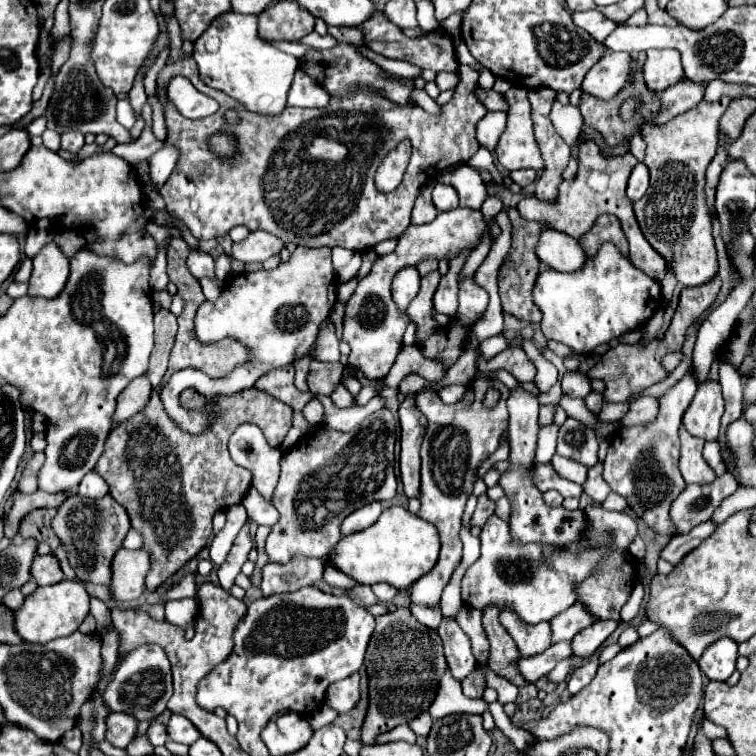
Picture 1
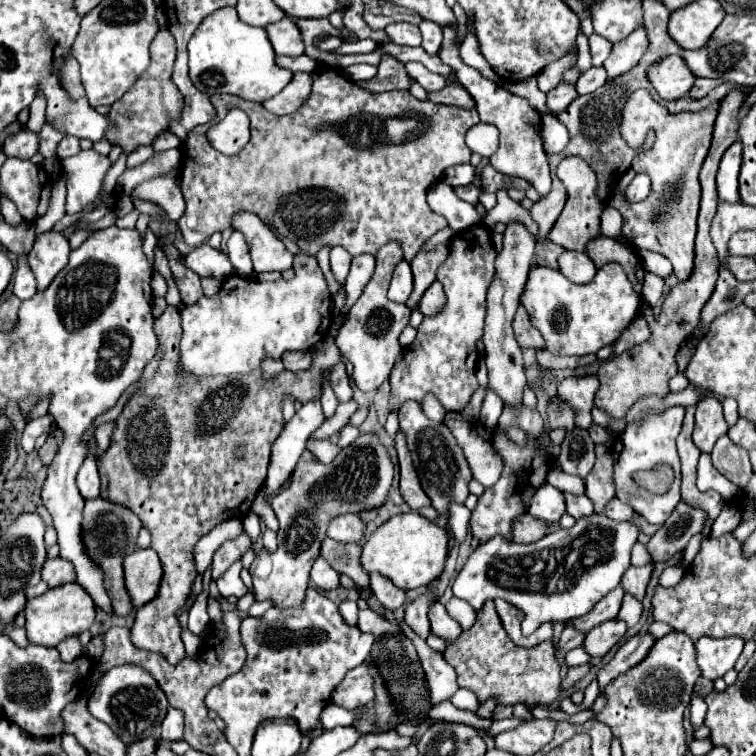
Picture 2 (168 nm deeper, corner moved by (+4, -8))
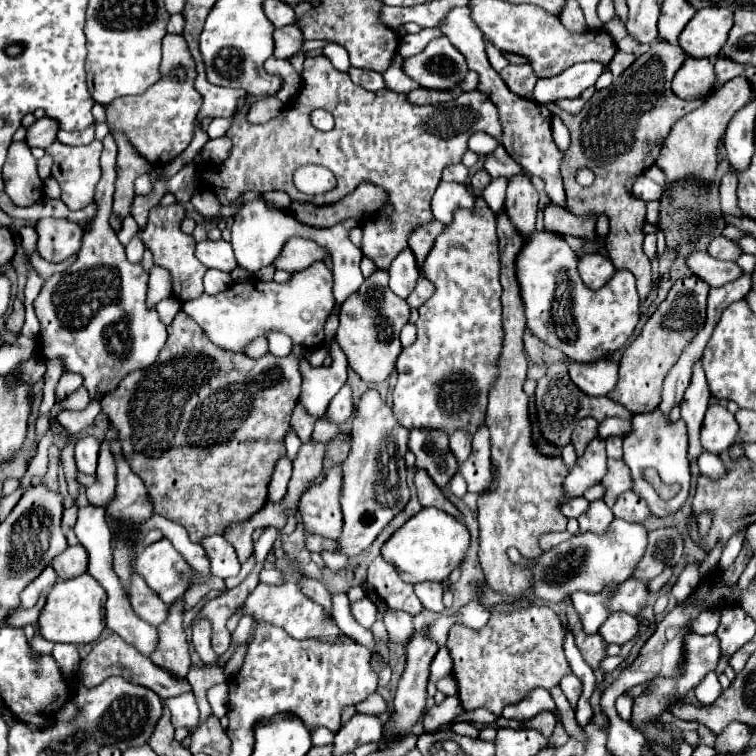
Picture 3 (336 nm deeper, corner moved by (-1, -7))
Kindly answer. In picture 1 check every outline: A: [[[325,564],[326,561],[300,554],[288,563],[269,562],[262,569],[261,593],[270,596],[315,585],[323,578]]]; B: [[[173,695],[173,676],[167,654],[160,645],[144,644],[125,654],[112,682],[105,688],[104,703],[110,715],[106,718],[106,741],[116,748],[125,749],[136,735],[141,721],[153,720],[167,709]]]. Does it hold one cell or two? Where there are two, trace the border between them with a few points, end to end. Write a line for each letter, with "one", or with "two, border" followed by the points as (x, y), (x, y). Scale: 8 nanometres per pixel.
A: one
B: two, border (111, 712), (123, 711), (133, 715), (139, 721)

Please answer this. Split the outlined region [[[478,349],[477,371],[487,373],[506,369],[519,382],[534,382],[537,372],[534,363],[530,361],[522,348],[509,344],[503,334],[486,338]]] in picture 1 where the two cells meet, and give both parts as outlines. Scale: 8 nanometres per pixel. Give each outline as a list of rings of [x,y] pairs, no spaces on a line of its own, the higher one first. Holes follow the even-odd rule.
[[[499,334],[483,340],[478,349],[479,352],[482,353],[484,357],[486,357],[486,359],[491,359],[498,353],[502,353],[502,351],[504,351],[509,346],[510,345],[505,336],[503,336],[503,334]]]
[[[512,344],[509,345],[502,353],[498,353],[491,359],[486,359],[482,353],[477,352],[477,371],[487,373],[498,369],[506,369],[519,382],[534,382],[537,372],[534,363],[530,361],[522,348],[514,347]]]

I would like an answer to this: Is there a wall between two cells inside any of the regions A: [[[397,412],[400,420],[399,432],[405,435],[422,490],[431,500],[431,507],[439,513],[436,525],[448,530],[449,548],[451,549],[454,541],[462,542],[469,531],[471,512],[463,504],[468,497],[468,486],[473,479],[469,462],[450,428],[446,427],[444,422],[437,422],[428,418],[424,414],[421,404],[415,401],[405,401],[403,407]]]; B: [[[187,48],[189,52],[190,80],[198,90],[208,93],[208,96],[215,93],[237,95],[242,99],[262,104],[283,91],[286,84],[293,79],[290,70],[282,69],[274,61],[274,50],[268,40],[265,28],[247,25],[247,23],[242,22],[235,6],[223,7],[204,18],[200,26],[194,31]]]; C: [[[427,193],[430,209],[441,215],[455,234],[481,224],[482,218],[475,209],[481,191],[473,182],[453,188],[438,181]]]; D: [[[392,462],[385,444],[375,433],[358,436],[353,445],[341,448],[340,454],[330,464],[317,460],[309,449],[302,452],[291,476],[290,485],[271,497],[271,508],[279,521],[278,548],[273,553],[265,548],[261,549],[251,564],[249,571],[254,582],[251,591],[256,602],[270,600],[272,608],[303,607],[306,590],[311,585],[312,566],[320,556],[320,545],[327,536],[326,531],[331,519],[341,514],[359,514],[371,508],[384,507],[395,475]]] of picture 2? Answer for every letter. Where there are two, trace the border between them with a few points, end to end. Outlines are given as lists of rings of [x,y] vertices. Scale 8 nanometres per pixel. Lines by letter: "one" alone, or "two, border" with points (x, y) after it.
A: two, border (462, 504), (453, 501), (448, 506), (446, 513), (447, 527), (455, 539)
B: one
C: two, border (454, 188), (453, 191), (460, 199), (475, 205)
D: one

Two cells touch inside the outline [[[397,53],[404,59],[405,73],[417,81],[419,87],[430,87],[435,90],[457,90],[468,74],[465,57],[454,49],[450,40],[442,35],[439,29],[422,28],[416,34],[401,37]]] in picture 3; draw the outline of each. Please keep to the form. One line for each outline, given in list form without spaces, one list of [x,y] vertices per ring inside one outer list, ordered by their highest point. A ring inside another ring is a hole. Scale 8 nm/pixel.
[[[422,28],[420,32],[416,34],[409,34],[401,37],[398,43],[397,53],[401,55],[403,59],[408,59],[420,54],[427,44],[438,36],[441,36],[442,32],[439,29]]]
[[[445,35],[433,38],[420,54],[404,59],[403,68],[419,87],[435,90],[457,90],[468,74],[465,57]]]

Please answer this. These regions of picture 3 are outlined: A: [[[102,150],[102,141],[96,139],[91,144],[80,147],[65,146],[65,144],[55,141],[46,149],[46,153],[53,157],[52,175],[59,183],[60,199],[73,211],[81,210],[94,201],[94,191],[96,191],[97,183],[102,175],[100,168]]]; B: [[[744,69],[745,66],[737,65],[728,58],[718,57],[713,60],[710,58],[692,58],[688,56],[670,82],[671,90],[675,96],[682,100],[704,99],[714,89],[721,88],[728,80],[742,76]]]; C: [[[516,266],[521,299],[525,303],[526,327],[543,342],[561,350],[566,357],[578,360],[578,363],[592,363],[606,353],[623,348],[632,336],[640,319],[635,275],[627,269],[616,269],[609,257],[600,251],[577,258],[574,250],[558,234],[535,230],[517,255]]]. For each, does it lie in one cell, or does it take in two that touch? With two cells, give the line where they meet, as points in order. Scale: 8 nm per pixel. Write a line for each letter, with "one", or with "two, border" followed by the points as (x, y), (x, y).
A: one
B: two, border (713, 60), (714, 74), (714, 88)
C: two, border (578, 258), (577, 273), (580, 279), (593, 289), (603, 285), (612, 276), (615, 268)

